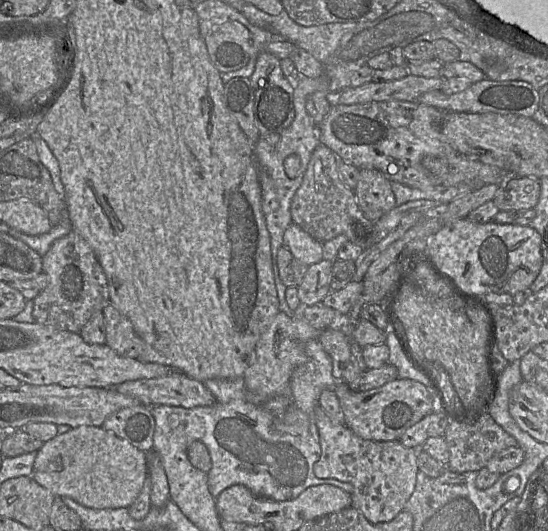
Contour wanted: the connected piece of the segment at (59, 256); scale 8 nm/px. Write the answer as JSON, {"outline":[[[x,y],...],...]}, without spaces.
{"outline":[[[75,231],[57,239],[43,256],[43,270],[49,277],[49,284],[33,300],[35,322],[57,329],[79,333],[83,326],[96,312],[102,312],[110,304],[109,286],[106,274],[99,263],[92,247]]]}

